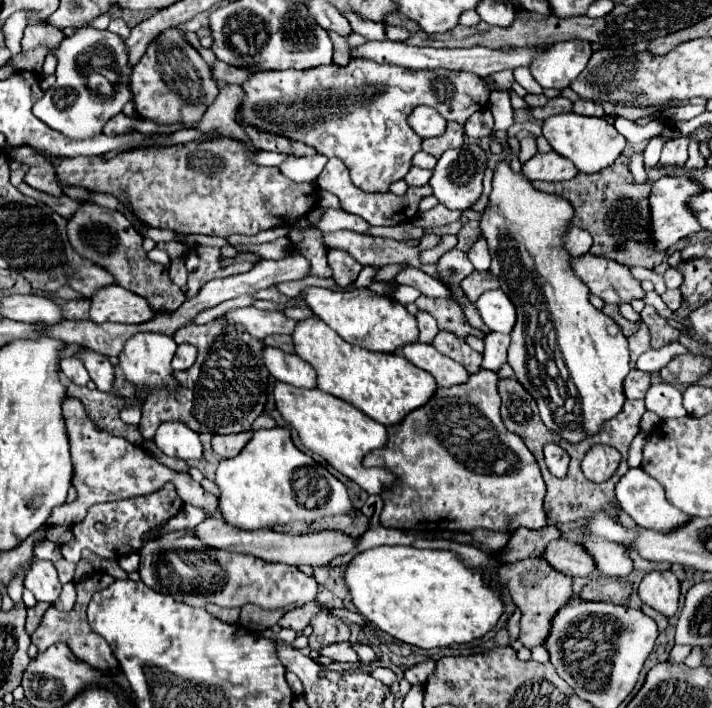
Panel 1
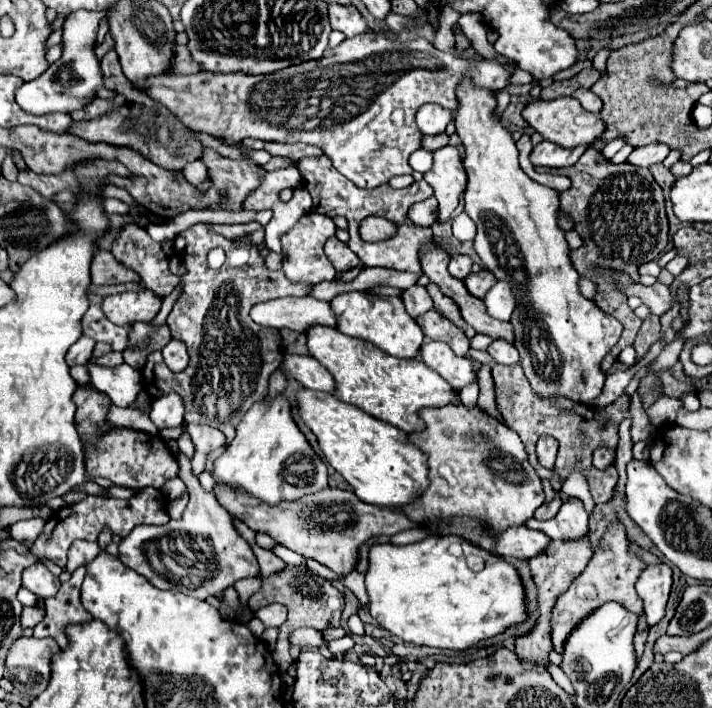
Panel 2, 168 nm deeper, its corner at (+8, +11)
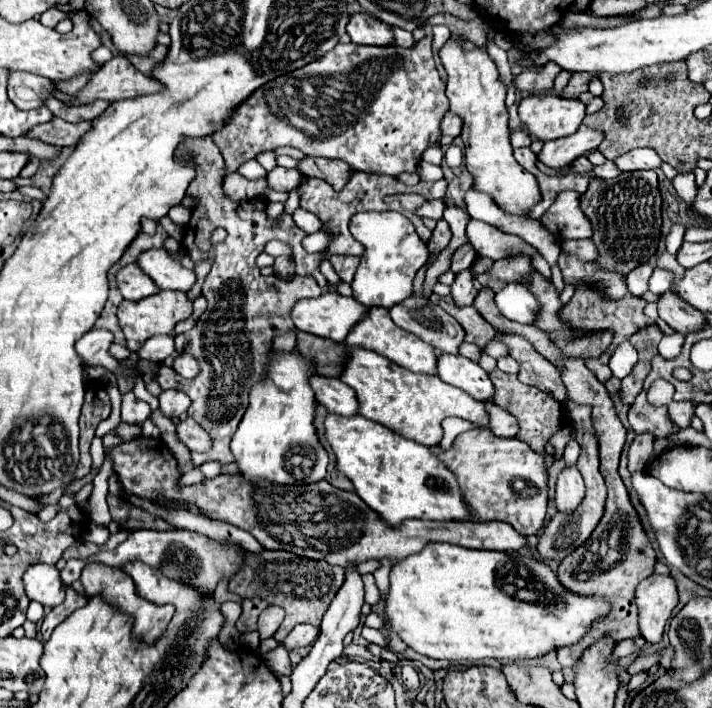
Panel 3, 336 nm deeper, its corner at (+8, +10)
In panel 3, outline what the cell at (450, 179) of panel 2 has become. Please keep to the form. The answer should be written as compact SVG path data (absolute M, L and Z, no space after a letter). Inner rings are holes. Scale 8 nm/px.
M426 200L422 204L422 208L418 208L418 216L428 216L434 220L440 220L444 214L444 208L446 208L444 200Z

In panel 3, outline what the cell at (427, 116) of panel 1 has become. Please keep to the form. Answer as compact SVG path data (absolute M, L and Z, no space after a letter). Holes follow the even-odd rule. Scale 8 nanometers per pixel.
M446 112L444 114L444 118L442 118L442 122L440 122L440 132L442 134L448 134L448 136L452 136L452 138L456 138L458 134L460 134L460 128L462 128L462 120L454 114L454 112Z

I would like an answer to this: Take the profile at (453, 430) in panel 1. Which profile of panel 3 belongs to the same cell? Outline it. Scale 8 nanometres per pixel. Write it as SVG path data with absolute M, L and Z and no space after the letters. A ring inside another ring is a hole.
M478 428L456 436L450 450L432 446L430 452L456 476L462 498L474 520L510 522L522 536L538 534L546 516L548 476L544 458L518 438L500 438L492 430Z

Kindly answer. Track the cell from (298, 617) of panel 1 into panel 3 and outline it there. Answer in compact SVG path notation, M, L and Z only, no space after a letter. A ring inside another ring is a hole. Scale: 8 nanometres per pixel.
M268 606L266 610L262 610L260 618L258 618L258 632L260 632L260 638L270 638L278 626L282 624L284 620L284 610L280 606Z

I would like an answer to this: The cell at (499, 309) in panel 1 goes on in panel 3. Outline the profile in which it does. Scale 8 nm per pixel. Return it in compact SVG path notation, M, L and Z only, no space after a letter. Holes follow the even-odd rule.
M504 284L496 292L496 306L502 316L514 322L530 324L538 312L538 302L522 284Z

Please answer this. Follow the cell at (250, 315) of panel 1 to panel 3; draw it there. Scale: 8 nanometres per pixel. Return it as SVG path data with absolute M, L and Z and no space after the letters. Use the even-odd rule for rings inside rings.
M324 292L318 298L298 300L290 310L290 318L296 330L334 342L344 342L350 326L354 326L354 322L358 322L364 312L366 308L352 296Z

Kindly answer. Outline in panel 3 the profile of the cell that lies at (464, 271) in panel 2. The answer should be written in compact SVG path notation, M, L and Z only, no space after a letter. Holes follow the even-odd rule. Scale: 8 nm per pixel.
M470 270L458 272L456 278L454 278L454 282L452 282L452 286L450 286L450 290L452 290L450 294L452 294L452 298L454 298L454 302L458 306L470 306L472 300L474 300L474 296L476 296L476 288L472 286L472 274L470 274Z

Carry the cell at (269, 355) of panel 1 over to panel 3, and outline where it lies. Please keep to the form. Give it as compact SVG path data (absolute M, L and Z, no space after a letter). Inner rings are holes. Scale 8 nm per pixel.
M314 374L310 376L310 386L318 402L322 402L328 412L334 412L340 416L358 414L358 400L354 398L354 390L350 390L350 386L346 386L338 378Z

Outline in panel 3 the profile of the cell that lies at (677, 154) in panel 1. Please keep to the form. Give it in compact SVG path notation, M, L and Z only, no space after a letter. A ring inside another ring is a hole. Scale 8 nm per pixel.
M634 148L634 150L626 152L626 154L622 154L614 162L624 172L630 172L630 170L650 170L650 168L654 170L654 168L658 168L662 164L660 156L652 148Z

